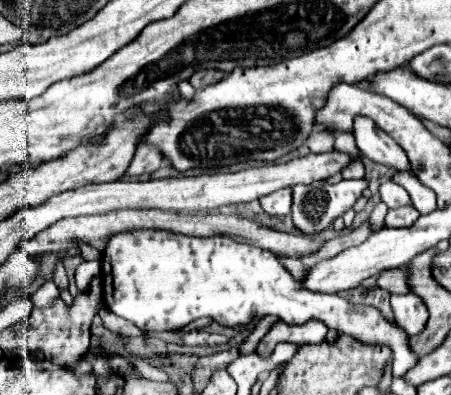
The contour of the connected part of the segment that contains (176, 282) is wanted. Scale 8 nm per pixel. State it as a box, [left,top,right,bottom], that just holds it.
[102,230,416,376]

